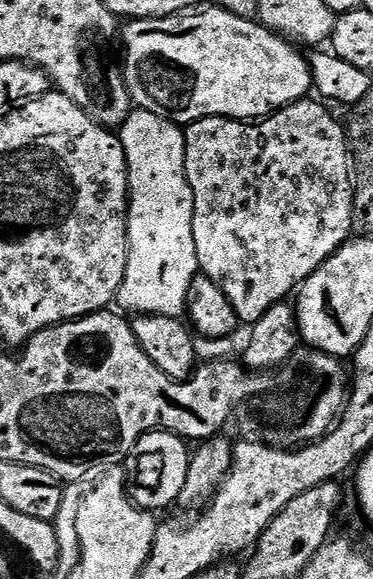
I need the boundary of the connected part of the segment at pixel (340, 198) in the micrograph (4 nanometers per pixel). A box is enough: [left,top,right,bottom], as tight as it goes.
[184,98,355,326]

